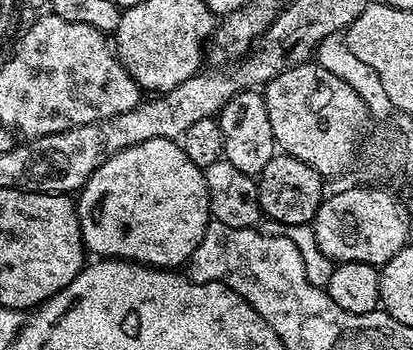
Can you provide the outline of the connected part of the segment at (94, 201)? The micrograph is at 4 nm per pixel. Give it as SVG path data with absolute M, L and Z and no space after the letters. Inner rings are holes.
M148 139L148 143L140 143L136 147L128 147L116 155L112 155L112 159L108 159L108 163L104 163L97 169L88 179L88 183L82 186L76 197L76 208L78 210L80 231L82 232L82 244L95 258L133 261L156 269L173 270L175 267L185 266L189 262L192 251L196 251L200 239L204 239L204 231L210 226L212 220L205 172L198 169L196 163L192 163L192 159L188 159L188 155L184 155L181 144L177 140L169 141L168 139Z

